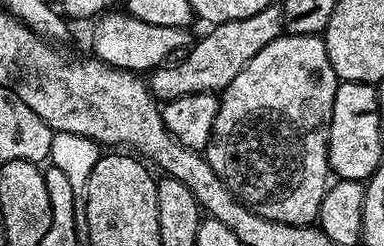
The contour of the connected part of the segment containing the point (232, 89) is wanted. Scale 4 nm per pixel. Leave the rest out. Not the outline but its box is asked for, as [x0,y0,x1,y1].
[204,32,339,226]

